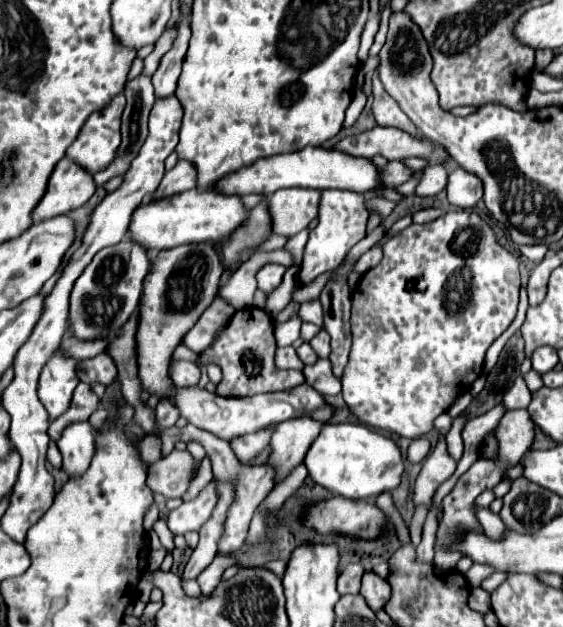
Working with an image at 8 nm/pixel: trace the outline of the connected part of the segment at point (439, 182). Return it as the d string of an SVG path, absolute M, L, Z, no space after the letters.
M429 164L425 170L423 170L423 176L415 188L415 194L417 196L435 196L439 194L441 190L445 190L447 186L447 168L445 166L439 166L439 164Z

